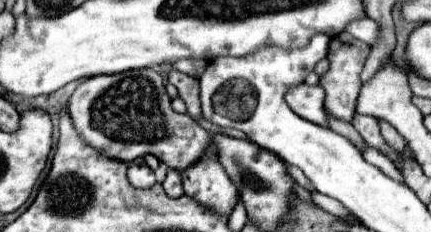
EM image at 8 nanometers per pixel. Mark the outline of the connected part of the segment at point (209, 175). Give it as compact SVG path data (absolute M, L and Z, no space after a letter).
M209 148L201 160L197 160L181 174L187 196L193 196L201 204L207 204L215 212L231 214L239 194L225 168L219 164L215 148Z

